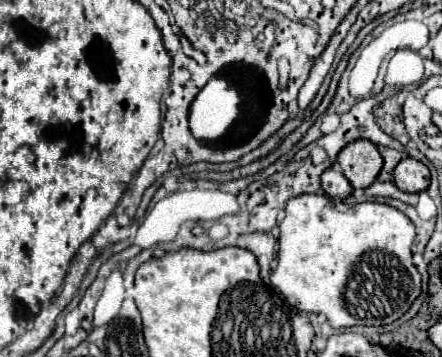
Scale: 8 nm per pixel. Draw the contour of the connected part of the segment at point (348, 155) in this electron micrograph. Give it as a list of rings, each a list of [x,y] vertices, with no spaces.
[[[355,140],[353,144],[347,144],[339,152],[337,162],[353,188],[371,186],[383,168],[383,158],[377,146],[369,140]]]

